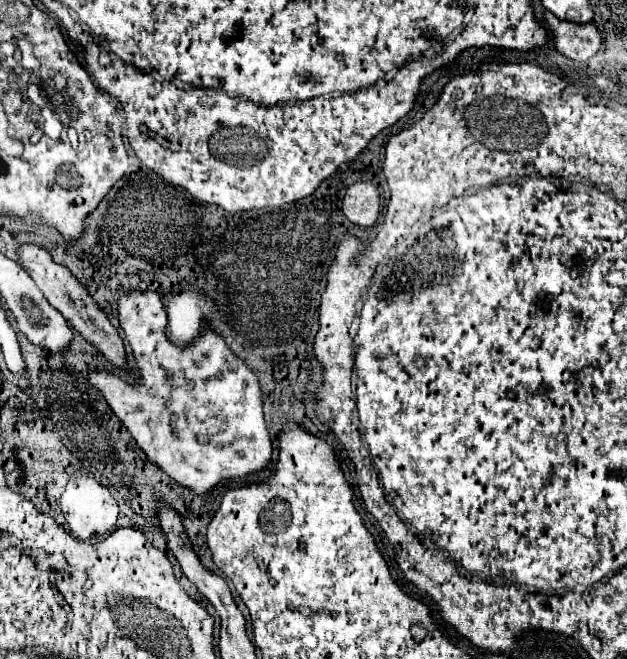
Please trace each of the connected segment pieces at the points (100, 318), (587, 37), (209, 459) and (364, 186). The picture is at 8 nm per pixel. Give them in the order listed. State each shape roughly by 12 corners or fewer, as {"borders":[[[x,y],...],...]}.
{"borders":[[[22,245],[20,259],[50,305],[126,367],[124,345],[84,285],[52,257]],[[544,13],[554,47],[568,59],[588,61],[602,35],[594,23],[576,25]],[[126,289],[132,385],[88,381],[136,445],[198,495],[266,469],[254,371],[206,323],[166,337],[164,297]],[[370,181],[348,187],[344,215],[372,227],[380,213],[380,191]]]}

